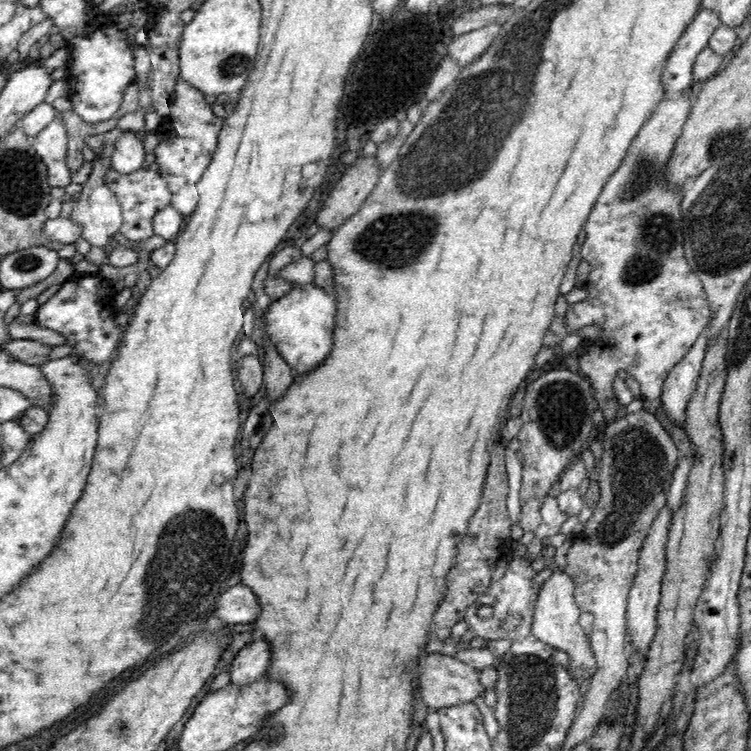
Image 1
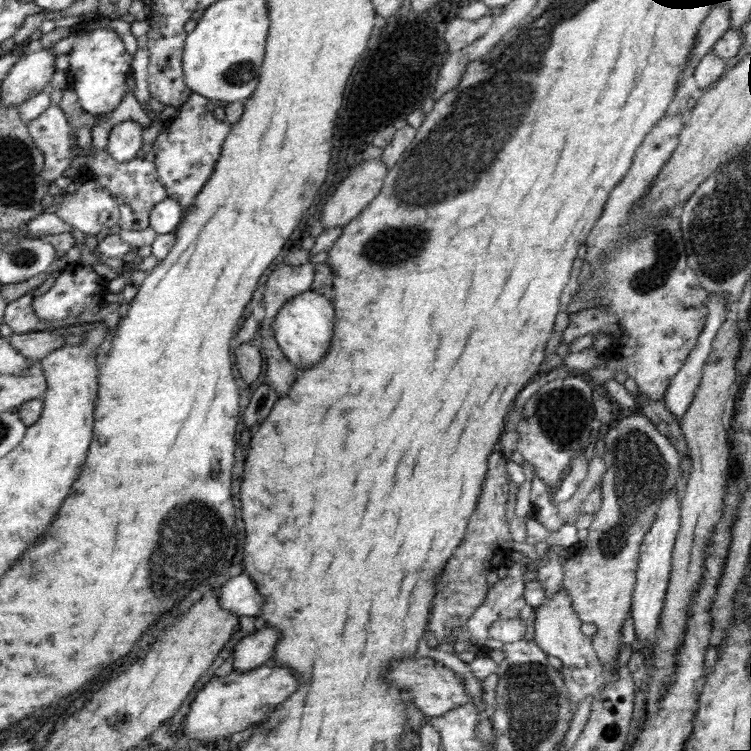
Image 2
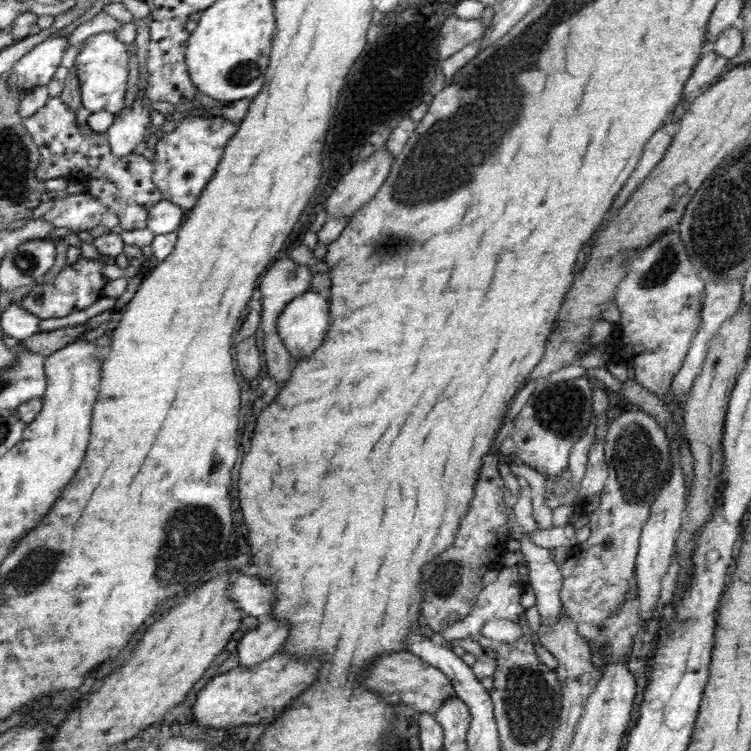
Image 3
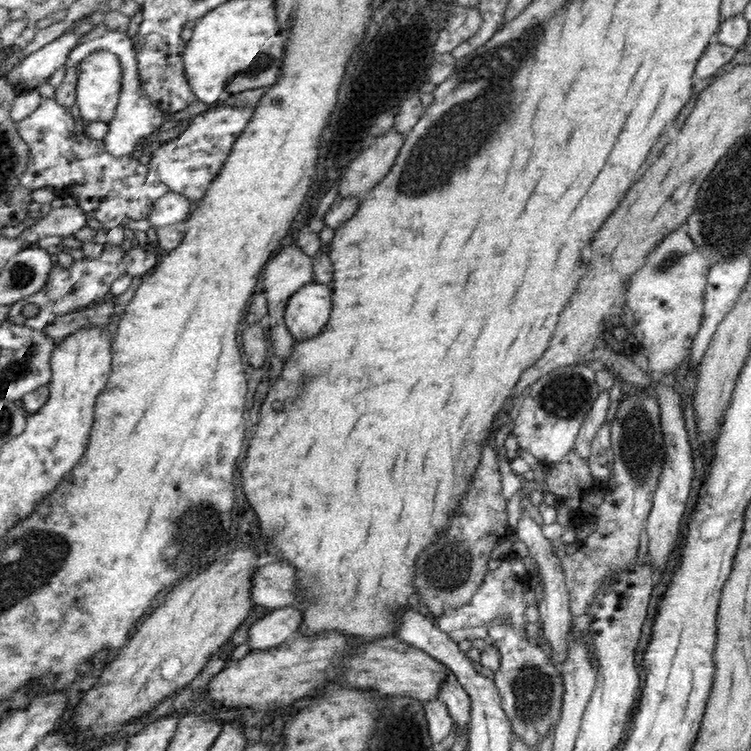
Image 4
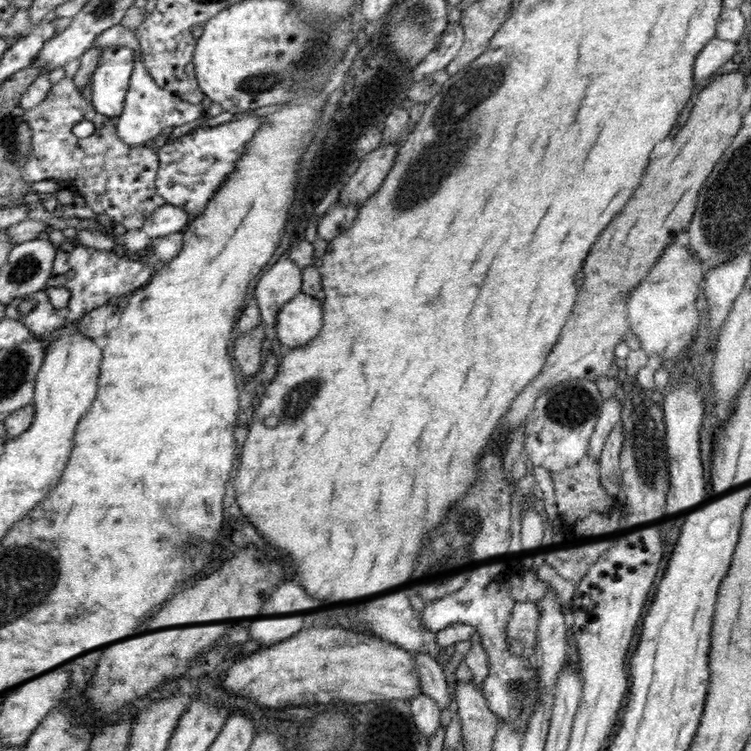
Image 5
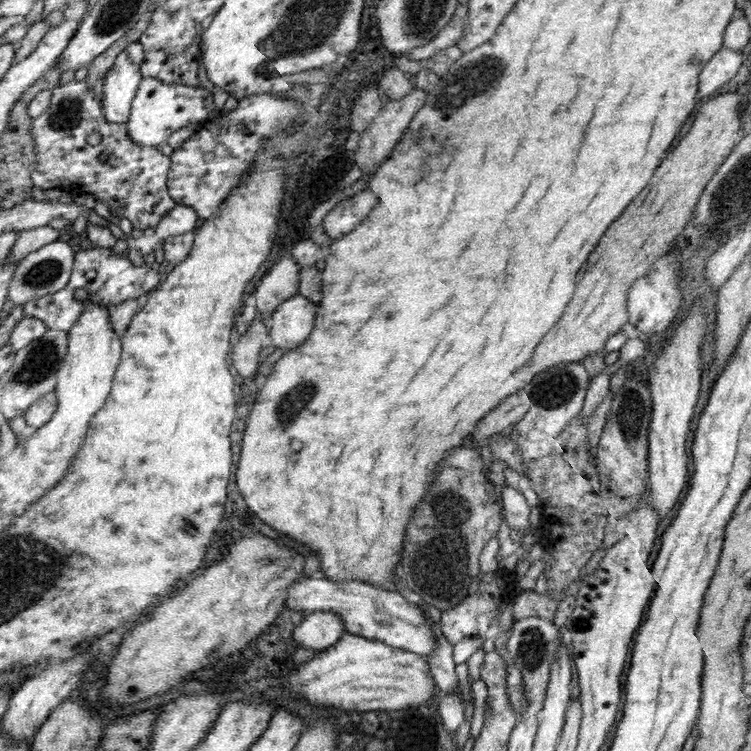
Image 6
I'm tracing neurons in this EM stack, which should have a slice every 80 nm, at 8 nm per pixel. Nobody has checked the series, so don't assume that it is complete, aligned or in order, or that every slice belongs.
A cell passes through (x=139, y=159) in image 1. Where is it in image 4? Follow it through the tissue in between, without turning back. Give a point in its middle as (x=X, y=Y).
(x=137, y=117)

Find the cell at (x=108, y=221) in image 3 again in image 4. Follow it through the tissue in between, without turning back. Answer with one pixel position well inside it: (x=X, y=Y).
(x=66, y=222)

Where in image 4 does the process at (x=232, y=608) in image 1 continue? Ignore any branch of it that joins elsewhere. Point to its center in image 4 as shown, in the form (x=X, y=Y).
(x=273, y=585)

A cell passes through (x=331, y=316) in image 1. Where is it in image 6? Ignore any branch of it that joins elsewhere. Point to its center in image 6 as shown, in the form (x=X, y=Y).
(x=291, y=324)

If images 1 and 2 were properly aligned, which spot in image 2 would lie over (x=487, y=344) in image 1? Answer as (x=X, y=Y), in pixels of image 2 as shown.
(x=489, y=352)

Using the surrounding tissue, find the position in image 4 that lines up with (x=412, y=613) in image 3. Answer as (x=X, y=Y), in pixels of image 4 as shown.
(x=417, y=604)

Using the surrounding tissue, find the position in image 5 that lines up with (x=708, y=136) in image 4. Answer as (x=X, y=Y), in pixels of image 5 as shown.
(x=705, y=137)

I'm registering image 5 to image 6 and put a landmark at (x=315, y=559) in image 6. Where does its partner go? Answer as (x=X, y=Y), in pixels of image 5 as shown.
(x=306, y=564)

